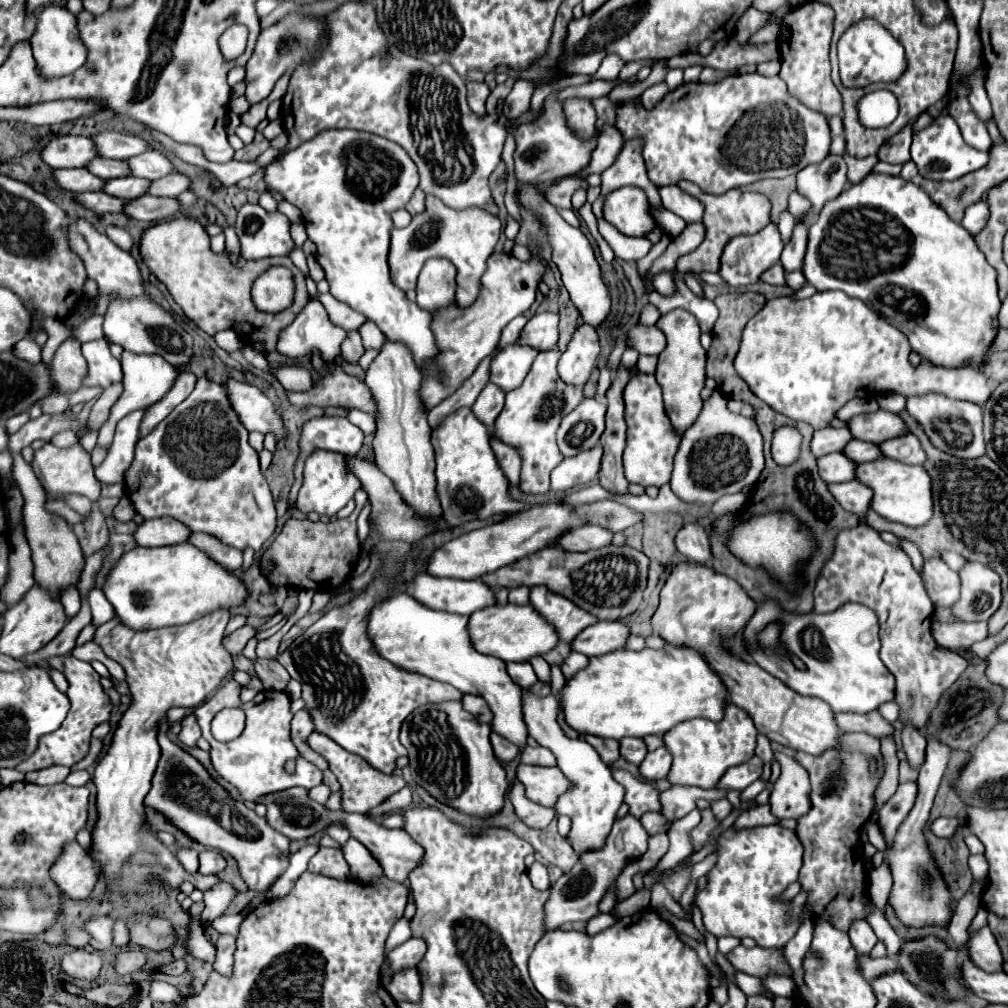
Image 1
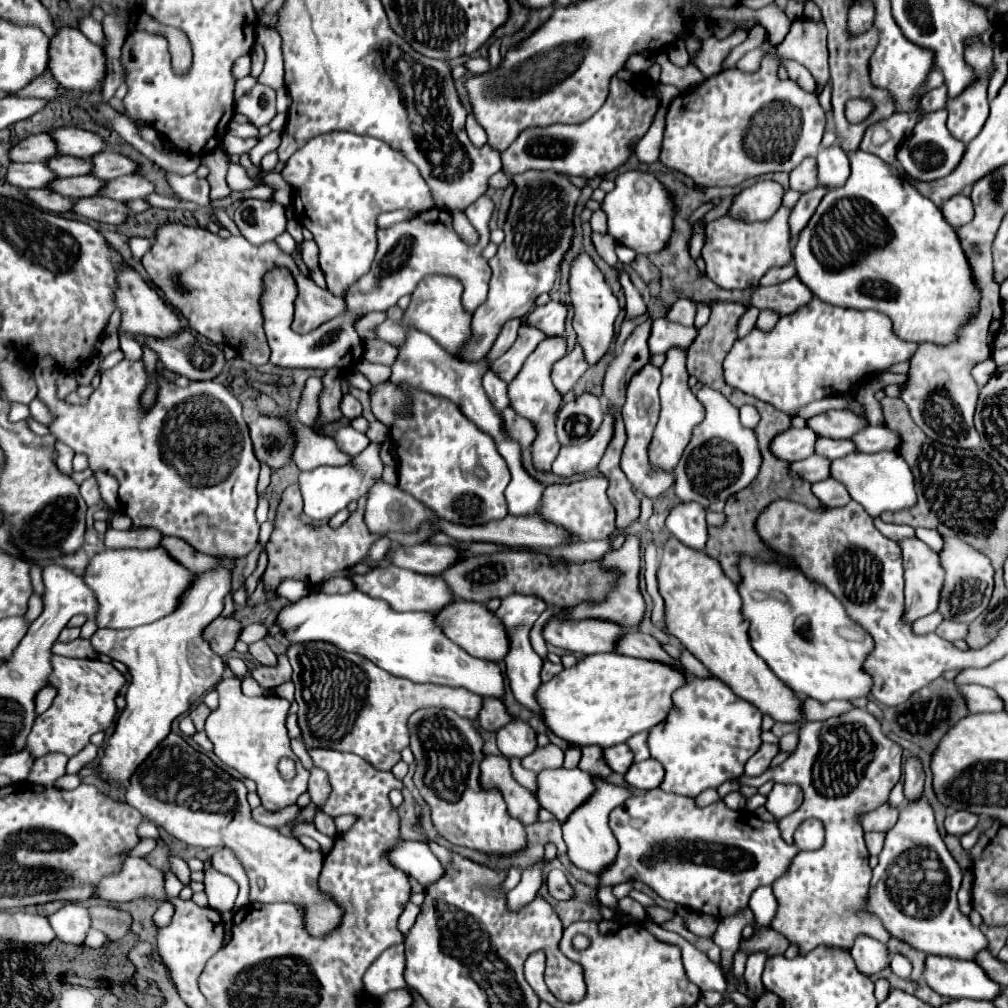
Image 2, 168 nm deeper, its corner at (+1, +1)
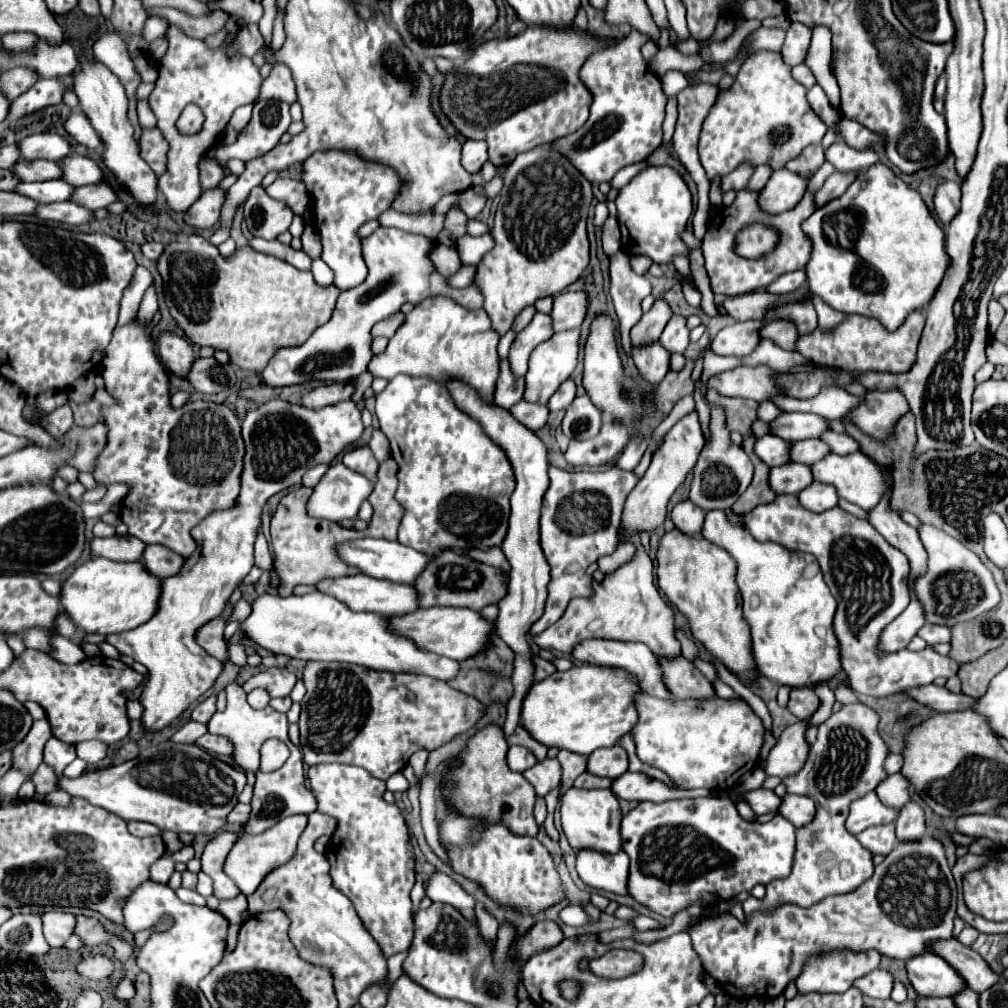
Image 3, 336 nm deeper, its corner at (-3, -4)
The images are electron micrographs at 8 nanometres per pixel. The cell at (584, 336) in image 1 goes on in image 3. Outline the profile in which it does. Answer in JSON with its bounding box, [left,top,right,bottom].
[549,379,575,411]

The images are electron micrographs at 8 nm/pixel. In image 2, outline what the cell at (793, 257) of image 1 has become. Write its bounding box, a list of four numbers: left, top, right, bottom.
[789,186,827,244]

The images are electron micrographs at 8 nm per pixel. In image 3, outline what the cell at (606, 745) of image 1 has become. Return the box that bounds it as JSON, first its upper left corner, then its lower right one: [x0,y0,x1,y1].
[573,773,611,789]

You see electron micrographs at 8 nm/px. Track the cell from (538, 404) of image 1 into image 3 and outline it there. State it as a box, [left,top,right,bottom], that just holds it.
[523,329,579,405]

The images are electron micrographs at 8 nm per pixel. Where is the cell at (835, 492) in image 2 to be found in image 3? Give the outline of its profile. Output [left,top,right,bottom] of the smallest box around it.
[797,481,837,513]

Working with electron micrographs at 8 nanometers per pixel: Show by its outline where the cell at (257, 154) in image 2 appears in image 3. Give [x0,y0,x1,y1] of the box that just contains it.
[243,185,293,239]

